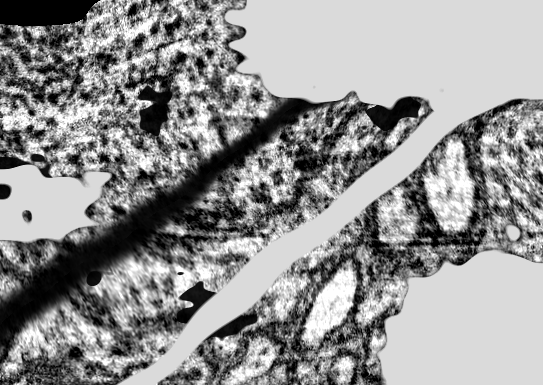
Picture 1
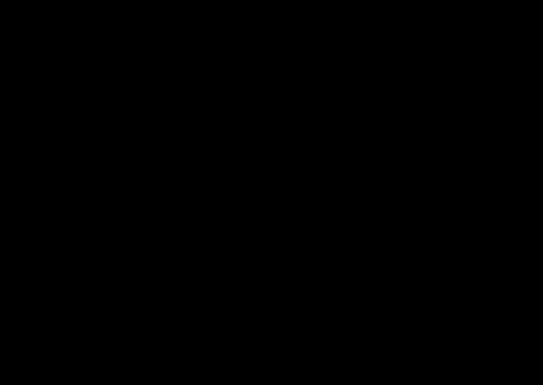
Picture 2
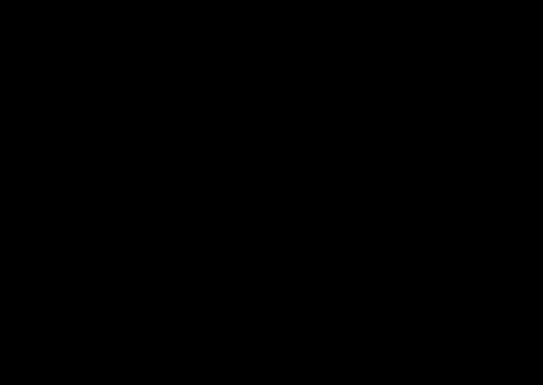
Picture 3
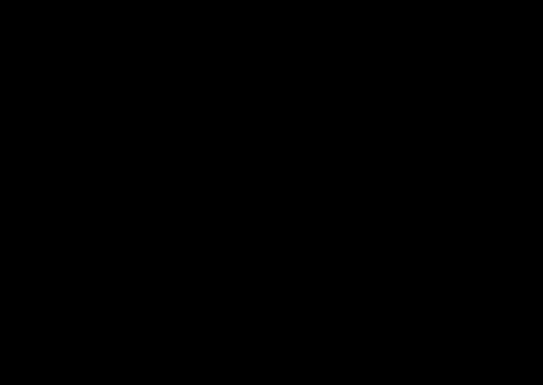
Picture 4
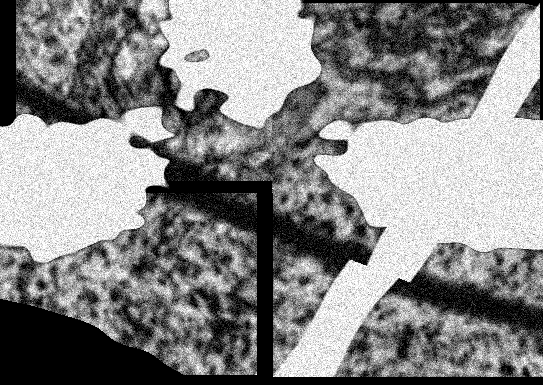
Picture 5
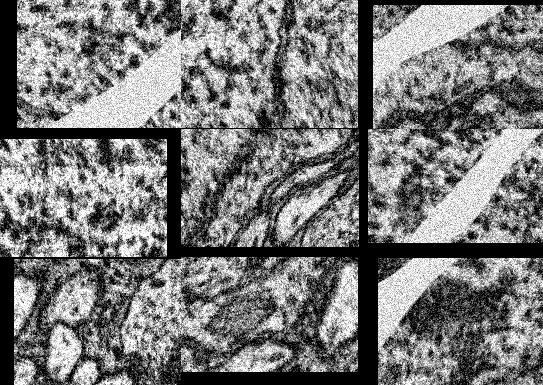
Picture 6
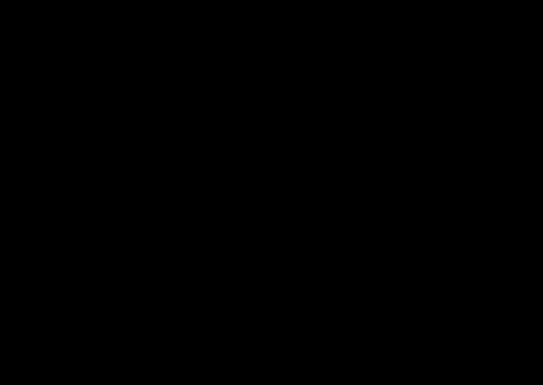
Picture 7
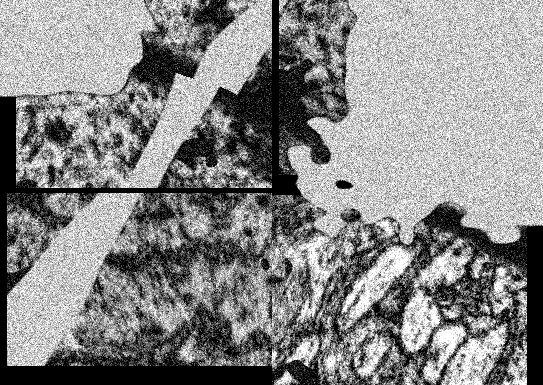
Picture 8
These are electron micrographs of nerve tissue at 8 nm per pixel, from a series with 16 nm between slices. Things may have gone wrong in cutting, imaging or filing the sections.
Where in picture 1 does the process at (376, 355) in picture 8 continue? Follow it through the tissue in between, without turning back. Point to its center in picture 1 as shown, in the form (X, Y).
(342, 373)

